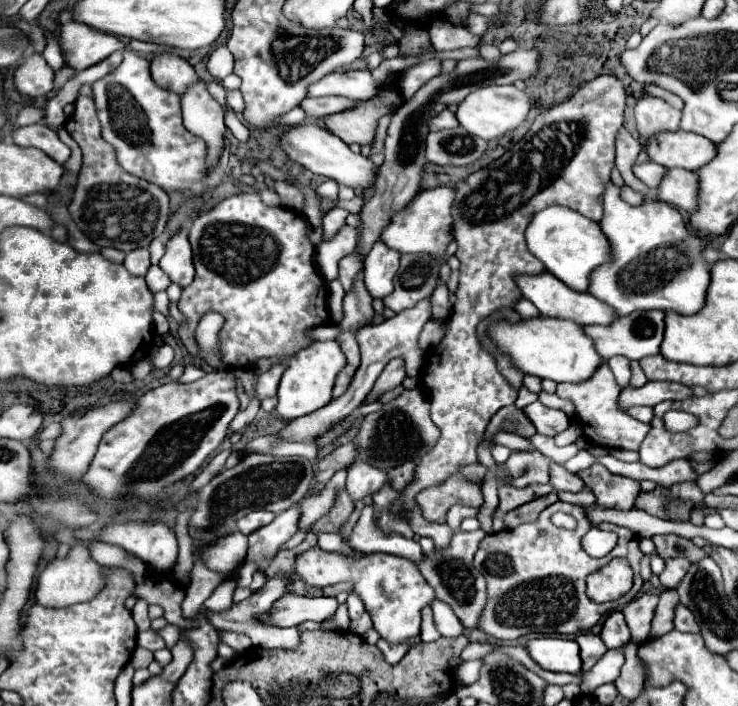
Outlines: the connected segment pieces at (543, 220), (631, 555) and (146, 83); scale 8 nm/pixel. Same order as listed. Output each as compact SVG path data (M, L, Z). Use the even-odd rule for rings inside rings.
M562 205L546 207L532 217L526 227L526 243L528 251L534 253L552 275L574 291L586 291L590 271L610 259L610 245L600 231L600 225Z
M556 501L554 505L546 507L536 523L524 523L512 531L502 531L494 545L490 547L478 547L474 555L474 567L478 567L480 573L484 573L488 583L488 603L482 613L478 629L494 639L518 639L528 633L544 633L544 635L570 635L570 633L586 633L590 631L604 613L610 613L614 609L622 607L622 613L626 617L626 623L632 631L632 639L636 643L646 641L650 633L650 621L654 617L654 609L658 603L658 595L644 593L638 599L634 599L642 587L640 577L640 549L638 549L638 537L626 527L618 527L612 523L600 523L600 529L614 531L618 535L618 545L602 559L592 559L586 555L586 551L580 547L580 537L592 527L590 519L586 517L586 511L578 505L570 505L564 501ZM556 513L568 513L572 515L578 525L574 531L558 529L552 525L550 517ZM614 557L626 557L630 561L630 567L634 571L634 587L620 597L618 601L610 601L604 605L590 603L586 595L586 575L600 569Z
M126 49L122 65L92 85L102 137L116 149L118 163L132 175L160 185L164 191L188 191L206 171L206 145L182 125L180 97L160 89L150 77L150 63Z

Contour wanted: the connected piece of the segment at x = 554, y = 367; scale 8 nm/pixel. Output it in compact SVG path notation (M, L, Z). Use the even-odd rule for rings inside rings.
M544 315L520 319L518 323L498 319L488 327L488 337L494 341L496 349L510 359L512 367L540 379L552 379L556 383L580 383L588 379L602 363L602 357L596 353L592 341L584 335L582 327L564 319L552 319Z

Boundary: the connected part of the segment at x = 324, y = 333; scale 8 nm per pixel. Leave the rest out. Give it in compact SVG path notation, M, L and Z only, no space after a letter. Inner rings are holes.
M320 325L320 327L316 327L316 329L310 329L310 331L306 331L306 335L308 335L310 339L326 341L326 339L336 339L336 335L338 335L338 329L336 329L336 325Z

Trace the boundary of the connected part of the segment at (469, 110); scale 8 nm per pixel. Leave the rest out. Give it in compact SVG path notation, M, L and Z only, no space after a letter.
M502 85L502 87L482 87L472 91L456 111L456 119L460 127L470 131L472 135L478 135L482 139L494 139L498 135L504 135L510 129L516 129L530 111L530 99L524 91L516 89L514 85Z

